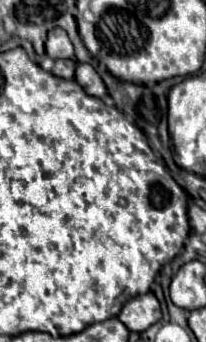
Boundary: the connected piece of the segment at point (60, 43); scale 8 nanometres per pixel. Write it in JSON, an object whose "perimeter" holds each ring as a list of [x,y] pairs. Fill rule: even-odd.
{"perimeter":[[[54,27],[46,39],[46,53],[52,59],[74,59],[74,47],[62,27]]]}

